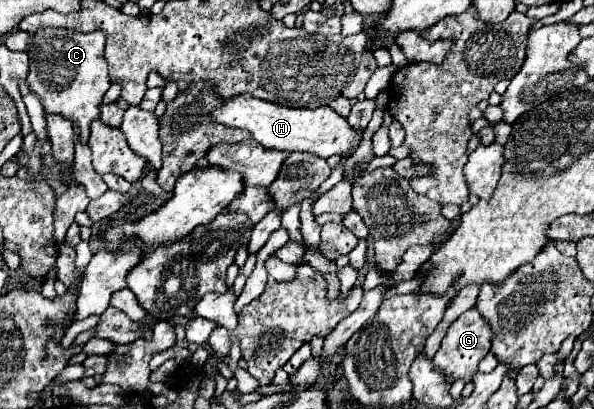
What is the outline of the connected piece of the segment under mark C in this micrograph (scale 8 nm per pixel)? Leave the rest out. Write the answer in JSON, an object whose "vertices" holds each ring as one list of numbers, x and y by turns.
{"vertices":[[39,28,37,34,33,34,27,48,29,54,27,84,31,92,41,100,45,114,59,114,79,128,81,144,87,142,89,124,99,118,101,98,111,86,103,48,105,34,101,30,81,34,63,28]]}

